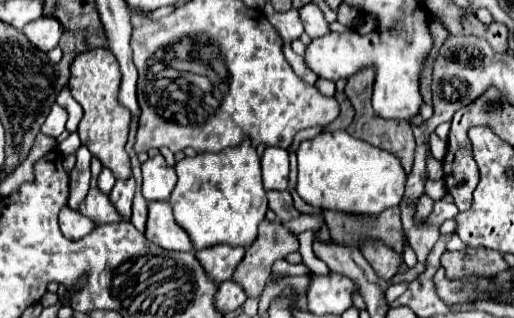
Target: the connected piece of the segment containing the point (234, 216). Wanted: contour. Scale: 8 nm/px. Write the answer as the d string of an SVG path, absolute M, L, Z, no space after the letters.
M249 138L235 148L221 152L199 152L175 164L179 182L171 192L175 220L187 230L197 250L229 244L251 246L257 238L257 226L267 212L267 196L261 184L261 162Z

